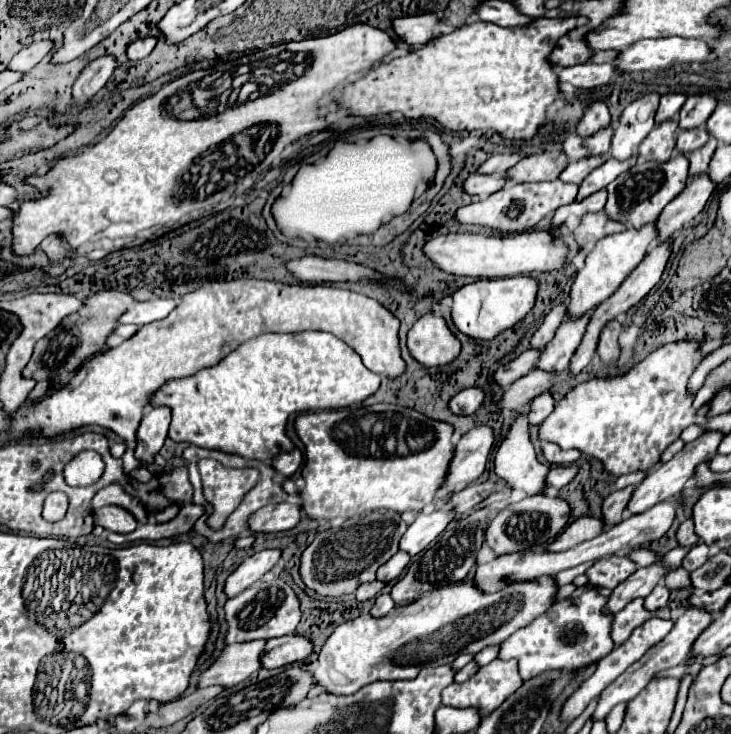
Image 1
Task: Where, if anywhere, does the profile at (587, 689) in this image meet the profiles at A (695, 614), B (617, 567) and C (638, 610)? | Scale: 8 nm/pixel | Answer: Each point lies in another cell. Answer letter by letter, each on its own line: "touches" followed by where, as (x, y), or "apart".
A: touches (638, 658)
B: apart
C: touches (640, 625)

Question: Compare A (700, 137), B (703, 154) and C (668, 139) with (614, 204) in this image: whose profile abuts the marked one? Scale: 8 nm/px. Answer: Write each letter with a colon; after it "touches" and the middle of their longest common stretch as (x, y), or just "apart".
A: touches (681, 152)
B: touches (689, 165)
C: touches (660, 161)

